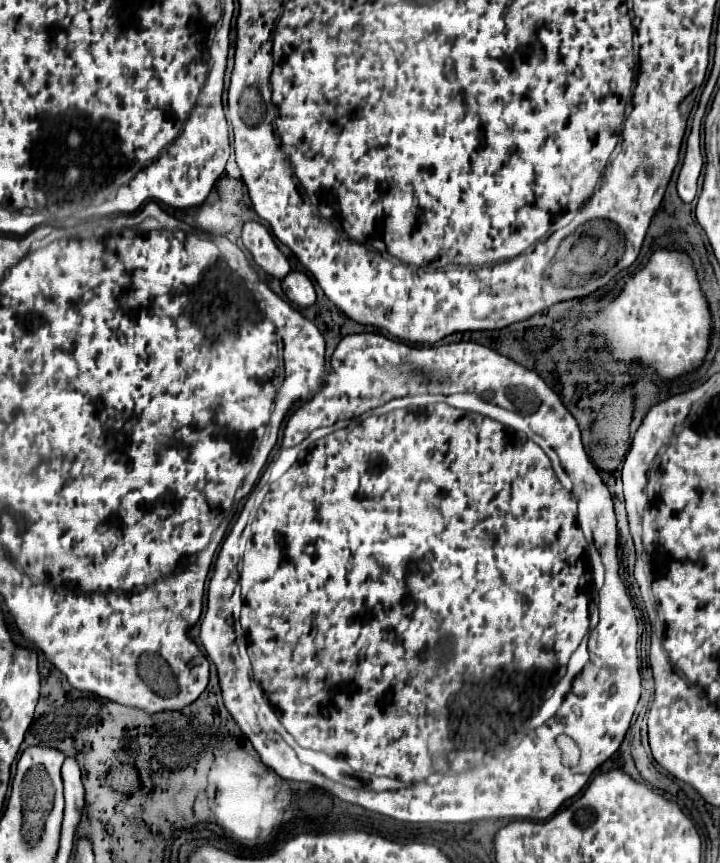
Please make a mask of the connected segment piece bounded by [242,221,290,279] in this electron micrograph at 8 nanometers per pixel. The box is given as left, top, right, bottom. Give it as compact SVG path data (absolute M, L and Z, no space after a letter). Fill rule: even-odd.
M244 223L242 229L242 241L244 247L252 253L254 261L270 275L282 279L290 271L288 259L282 255L282 251L276 247L270 231L260 223Z

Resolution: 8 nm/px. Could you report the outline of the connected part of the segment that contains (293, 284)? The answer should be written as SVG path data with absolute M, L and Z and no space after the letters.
M290 271L284 279L282 279L282 289L286 293L286 297L300 305L300 307L310 307L316 301L316 293L314 293L314 285L308 279L306 273L302 271Z

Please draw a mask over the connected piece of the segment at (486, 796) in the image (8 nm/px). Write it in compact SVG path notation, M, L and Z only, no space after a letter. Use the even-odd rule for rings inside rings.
M360 333L360 335L346 335L346 337L344 337L344 339L342 339L342 341L340 341L340 343L338 343L338 347L336 347L336 349L334 349L334 355L332 355L332 359L330 359L330 365L332 365L332 377L336 377L336 383L332 383L332 381L330 381L330 383L326 383L326 385L322 385L322 387L320 387L320 389L318 389L318 391L316 391L316 393L314 393L314 395L312 395L312 397L310 397L310 399L308 399L308 401L304 401L304 403L302 403L302 405L300 405L300 407L296 407L296 409L294 409L294 411L292 411L292 415L290 415L290 417L288 417L288 421L286 421L286 427L284 427L284 437L282 437L282 443L281 443L281 446L280 446L280 448L279 448L279 451L280 451L280 450L286 450L286 449L281 449L281 448L284 448L284 447L289 447L289 448L292 448L292 447L294 447L294 445L296 445L296 446L297 446L297 445L298 445L298 450L299 450L299 447L300 447L300 449L301 449L301 450L304 450L304 449L306 449L306 451L302 451L302 453L300 453L300 455L298 455L298 461L296 461L296 463L294 463L294 465L292 465L292 467L290 467L290 471L286 471L286 473L284 473L284 475L282 475L282 477L280 477L280 479L278 479L278 481L274 481L274 483L272 483L272 489L270 489L270 491L268 491L268 493L266 493L266 497L264 497L264 503L262 503L262 505L260 505L260 509L258 509L258 513L256 513L256 519L254 519L254 523L252 523L252 519L253 519L253 515L254 515L254 512L252 512L252 510L251 510L251 509L252 509L252 508L253 508L253 504L254 504L254 496L255 496L255 492L256 492L256 491L257 491L257 490L258 490L258 489L261 489L261 488L262 488L262 487L263 487L263 486L264 486L264 485L265 485L265 484L266 484L266 483L267 483L267 481L268 481L268 479L269 479L269 472L268 472L268 470L267 470L267 468L268 468L268 466L267 466L267 467L266 467L266 468L265 468L265 471L264 471L264 473L263 473L263 474L262 474L262 476L261 476L261 477L260 477L260 479L261 479L261 478L262 478L262 477L263 477L263 476L264 476L264 477L265 477L265 478L266 478L266 481L261 481L261 482L262 482L262 483L260 483L260 479L259 479L259 480L258 480L258 483L257 483L257 486L255 486L255 488L256 488L256 489L255 489L255 490L254 490L254 489L253 489L253 491L252 491L252 494L251 494L251 495L250 495L250 496L249 496L249 497L248 497L248 499L247 499L247 502L246 502L246 504L245 504L245 506L244 506L244 508L243 508L243 511L242 511L242 512L241 512L241 513L240 513L240 515L239 515L239 518L238 518L238 520L237 520L237 521L236 521L236 523L235 523L235 524L234 524L234 526L233 526L233 527L232 527L232 529L231 529L231 530L230 530L230 532L229 532L229 533L228 533L228 537L226 537L226 541L224 541L224 545L222 545L222 549L220 549L220 553L218 553L218 559L216 559L216 565L214 565L214 575L212 575L212 579L210 579L210 587L208 587L208 607L206 607L206 613L204 613L204 619L202 619L202 625L200 625L200 643L202 643L202 645L204 645L204 649L206 649L206 653L208 653L208 659L210 659L210 661L212 661L212 663L214 663L214 665L216 665L216 669L218 669L218 677L220 677L220 687L222 687L222 697L224 697L224 705L226 705L226 709L228 709L228 711L230 711L230 715L232 715L232 717L234 717L234 721L236 721L236 723L238 723L238 727L240 727L240 729L242 729L242 733L244 733L244 735L246 735L246 737L248 737L248 739L250 739L250 743L252 743L252 745L254 745L254 749L256 749L256 751L258 751L258 755L260 755L260 759L262 759L262 763L266 763L266 765L268 765L268 767L270 767L270 769L274 769L274 771L276 771L276 773L278 773L278 775L280 775L280 777L282 777L282 779L290 779L290 781L306 781L306 783L312 783L312 785L318 785L318 787L326 787L326 791L330 791L330 793L334 793L334 795L336 795L336 797L340 797L340 799L342 799L342 801L348 801L348 803L354 803L354 805L360 805L360 807L364 807L364 809L370 809L370 811L374 811L374 813L380 813L380 815L386 815L386 817L392 817L392 819L398 819L398 821L408 821L408 823L466 823L466 821L476 821L476 819L492 819L492 817L494 817L494 819L530 819L530 821L544 821L544 819L548 819L548 817L550 817L550 815L554 815L554 813L556 813L556 811L558 811L558 807L560 807L560 805L562 805L562 803L564 803L564 801L566 801L566 799L570 799L570 797L574 797L574 795L576 795L576 793L580 793L580 791L582 791L582 787L584 787L584 785L586 785L586 783L588 783L588 779L590 779L590 775L592 775L592 773L594 773L594 769L596 769L596 767L598 767L598 765L602 765L602 763L604 763L604 761L606 761L606 759L608 759L608 757L610 757L610 755L614 755L614 753L616 753L616 751L618 751L618 747L620 747L620 743L622 743L622 739L624 739L624 735L626 735L626 731L628 731L628 727L630 727L630 719L632 719L632 713L634 713L634 709L636 709L636 703L638 703L638 699L640 699L640 689L642 689L642 685L640 685L640 681L642 681L642 677L640 677L640 663L638 663L638 651L636 651L636 643L638 643L638 625L636 625L636 617L634 617L634 607L632 607L632 601L630 601L630 597L628 597L628 593L626 593L626 587L624 587L624 583L622 583L622 581L620 581L620 575L618 575L618 553L616 553L616 549L618 549L618 529L616 529L616 517L614 517L614 507L612 507L612 495L610 495L610 491L608 491L608 487L606 487L606 485L604 485L604 481L602 481L602 477L600 477L600 473L598 473L598 469L596 469L596 467L594 467L594 463L592 463L592 461L590 461L590 457L588 457L588 453L586 453L586 449L584 449L584 445L582 445L582 439L580 439L580 429L578 429L578 423L576 423L576 419L574 419L574 417L572 417L572 413L570 413L570 411L568 411L568 409L566 409L566 407L564 407L564 403L562 403L562 399L560 399L560 395L558 395L558 393L556 393L556 391L552 391L552 389L550 389L550 387L548 387L548 385L546 385L546 383L544 383L544 379L542 379L542 377L540 377L540 375L538 375L538 373L534 373L534 371L530 371L530 369L526 369L526 367L522 367L522 365L518 365L518 363L516 363L516 361L512 361L512 359L508 359L508 357L504 357L504 355L500 355L500 353L496 353L496 351L494 351L494 349L488 349L488 347L484 347L484 345L481 345L481 344L478 344L478 343L475 343L475 342L472 342L472 341L468 341L468 342L462 342L462 341L461 341L461 342L456 342L456 343L452 343L452 345L430 345L430 347L420 347L420 345L408 345L408 343L402 343L402 341L394 341L394 339L388 339L388 337L384 337L384 335L380 335L380 333ZM456 393L476 393L476 395L480 395L480 397L484 397L484 395L486 395L486 393L488 393L488 395L490 395L490 397L486 397L486 399L488 399L488 401L489 401L489 417L484 417L484 415L476 415L476 413L466 413L466 411L462 411L462 409L452 409L452 407L453 407L453 408L454 408L454 403L451 403L451 399L452 399L452 400L454 400L454 399L453 399L453 398L454 398L454 397L455 397L455 398L456 398ZM582 531L583 531L583 532L584 532L584 534L585 534L585 537L586 537L586 539L587 539L587 541L588 541L588 542L589 542L589 543L590 543L590 546L592 546L592 547L594 547L594 549L592 549L592 551L591 551L591 552L590 552L590 554L589 554L589 556L588 556L588 553L586 553L586 539L584 539L584 535L582 535ZM241 535L242 535L242 536L243 536L243 539L244 539L244 541L245 541L245 542L246 542L246 551L244 551L244 571L242 571L242 573L244 573L244 575L242 575L242 573L240 573L240 584L239 584L239 580L238 580L238 578L239 578L239 573L238 573L238 569L236 569L236 566L237 566L237 565L238 565L238 563L239 563L239 561L240 561L240 560L241 560L241 558L242 558L242 555L243 555L243 552L242 552L242 550L241 550L241 549L239 549L239 540L240 540L240 537L241 537ZM594 560L602 560L602 563L604 563L604 567L606 567L606 581L604 581L604 587L602 587L602 589L600 589L600 603L598 603L598 607L600 607L600 621L599 621L599 615L598 615L598 613L592 613L592 614L591 614L591 616L590 616L590 605L592 605L592 567L590 567L590 563L592 563L592 562L594 562ZM590 625L592 625L592 627L594 627L594 625L596 625L596 627L594 627L594 629L592 629L592 631L590 631L590 637L588 637L588 646L587 646L587 643L586 643L586 639L584 639L584 641L582 641L582 637L584 637L584 635L586 635L586 633L588 633L588 629L590 629ZM566 663L568 663L568 671L566 671L566 675L564 675L564 677L562 677L562 679L559 679L559 680L558 680L558 681L557 681L557 682L556 682L556 683L555 683L555 685L554 685L554 681L556 681L556 677L558 677L558 673L560 673L560 671L564 671L564 669L566 669ZM552 685L554 685L554 692L553 692L553 693L552 693L552 697L550 697L550 699L546 699L546 697L530 697L530 693L526 693L526 691L524 691L524 687L528 687L528 689L530 689L530 691L550 691L550 689L552 689ZM454 733L460 733L460 755L446 755L446 767L444 767L444 765L442 765L442 767L438 767L438 761L436 761L436 759L440 759L440 757L438 757L438 755L440 755L440 747L441 747L441 744L442 744L442 743L446 743L446 741L448 741L448 739L450 739L450 735L454 735ZM560 733L566 733L566 735L568 735L568 737L572 737L572 739L574 739L574 743L576 743L576 745L578 745L578 749L580 749L580 751L582 751L582 757L580 757L580 763L578 763L578 765L576 765L576 767L568 767L568 765L564 765L564 763L562 763L562 751L560 751L560 747L558 747L558 743L556 743L556 737L558 737L558 735L560 735Z

